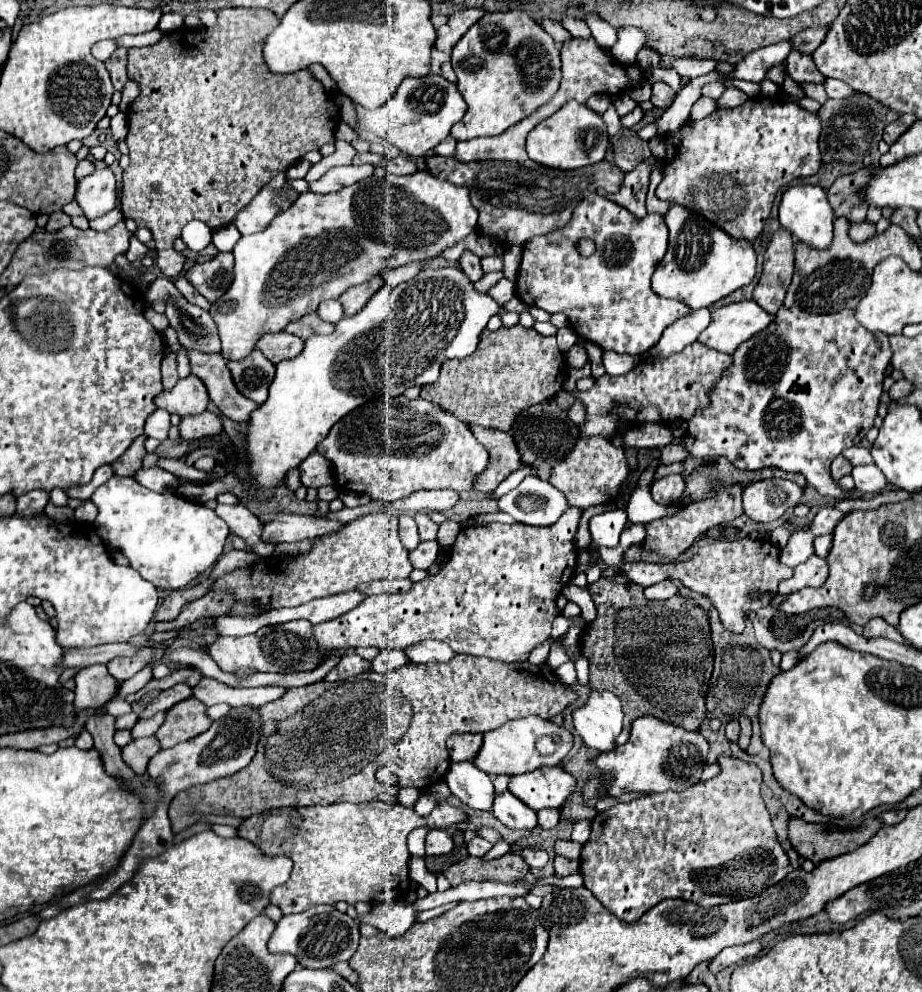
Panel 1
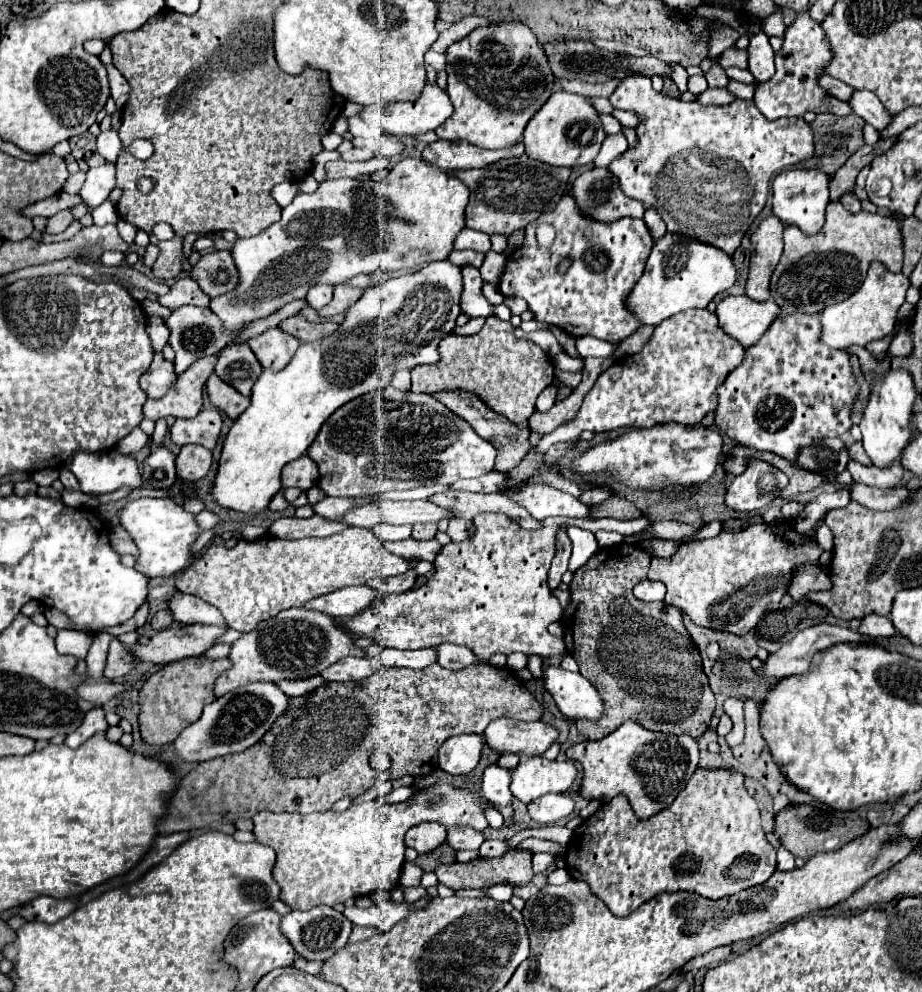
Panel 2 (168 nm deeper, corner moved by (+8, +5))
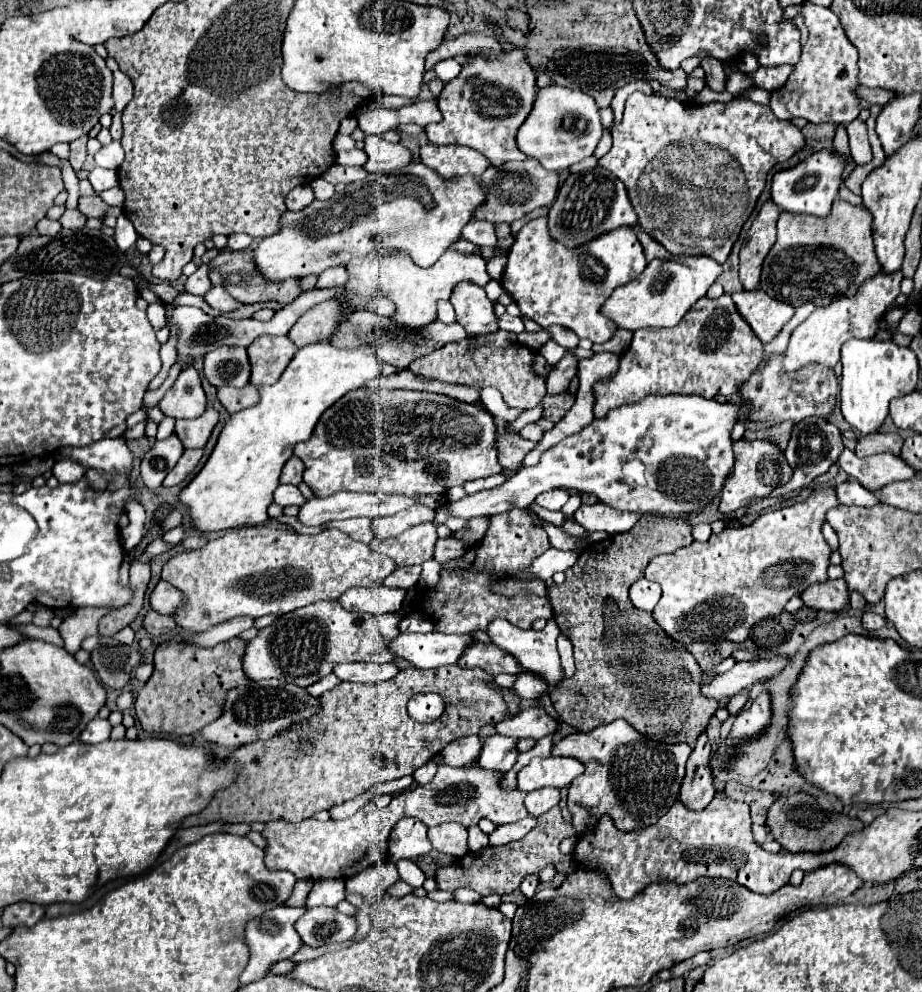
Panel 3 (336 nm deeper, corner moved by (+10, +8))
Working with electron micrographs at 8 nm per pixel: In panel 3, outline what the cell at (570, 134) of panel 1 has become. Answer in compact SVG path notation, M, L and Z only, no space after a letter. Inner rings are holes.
M549 85L539 89L529 117L519 127L517 145L527 157L537 159L545 169L561 171L593 155L601 139L601 129L599 109L591 95L579 89Z

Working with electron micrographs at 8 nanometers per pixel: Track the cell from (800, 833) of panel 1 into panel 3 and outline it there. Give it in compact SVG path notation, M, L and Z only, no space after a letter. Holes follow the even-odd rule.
M819 791L819 795L795 793L791 797L777 799L767 813L767 827L775 841L791 853L825 853L835 849L835 845L839 845L849 833L861 831L863 823L857 817L851 817L837 797Z

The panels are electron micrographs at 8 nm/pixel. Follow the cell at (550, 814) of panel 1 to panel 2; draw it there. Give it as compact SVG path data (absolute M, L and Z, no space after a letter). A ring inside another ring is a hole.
M549 794L533 800L527 808L529 808L529 816L535 822L553 824L561 818L567 818L573 812L575 802L565 794Z

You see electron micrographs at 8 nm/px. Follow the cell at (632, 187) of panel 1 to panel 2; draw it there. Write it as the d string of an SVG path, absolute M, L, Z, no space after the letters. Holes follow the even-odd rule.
M607 168L583 172L573 182L573 198L577 208L597 222L615 222L625 216L643 218L643 204L627 198Z

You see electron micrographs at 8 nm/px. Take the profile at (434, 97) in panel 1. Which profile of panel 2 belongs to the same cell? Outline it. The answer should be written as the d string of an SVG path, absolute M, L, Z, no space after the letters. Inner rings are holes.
M427 84L423 88L423 92L425 94L421 94L421 98L415 102L395 102L395 104L387 104L385 108L379 108L379 106L363 108L361 118L365 122L379 122L393 136L415 136L421 132L435 130L435 128L439 128L439 124L443 124L453 114L453 104L451 104L447 92L441 90L437 84Z

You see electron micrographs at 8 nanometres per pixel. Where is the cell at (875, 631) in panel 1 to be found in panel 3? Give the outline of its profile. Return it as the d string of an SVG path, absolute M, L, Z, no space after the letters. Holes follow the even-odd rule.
M869 609L863 613L861 621L863 621L863 627L865 627L867 631L877 631L877 629L881 629L881 627L887 625L887 619L885 619L885 617L881 617L881 615L877 615L877 613L869 611Z

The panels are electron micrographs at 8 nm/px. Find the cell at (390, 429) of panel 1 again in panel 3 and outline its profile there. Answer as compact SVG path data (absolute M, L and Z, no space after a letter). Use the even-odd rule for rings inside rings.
M355 389L347 393L335 405L331 405L327 413L323 413L311 439L295 445L293 453L305 461L303 481L317 497L327 497L337 491L443 495L455 485L491 477L503 471L495 449L495 421L481 405L461 403L445 395L405 389Z

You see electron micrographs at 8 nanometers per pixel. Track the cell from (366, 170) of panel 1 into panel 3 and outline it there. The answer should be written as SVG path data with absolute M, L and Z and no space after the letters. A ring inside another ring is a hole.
M367 135L365 137L365 151L367 151L367 163L363 165L369 173L389 173L399 171L405 165L411 163L411 151L403 145L393 145L381 139L379 135Z

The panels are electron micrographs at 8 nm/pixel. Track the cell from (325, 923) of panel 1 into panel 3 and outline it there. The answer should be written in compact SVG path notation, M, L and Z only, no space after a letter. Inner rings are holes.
M311 907L305 911L305 917L295 921L295 931L305 945L321 947L351 939L357 931L357 921L335 907Z

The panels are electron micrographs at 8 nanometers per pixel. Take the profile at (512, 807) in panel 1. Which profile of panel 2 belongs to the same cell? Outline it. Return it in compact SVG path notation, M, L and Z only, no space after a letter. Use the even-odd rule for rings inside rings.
M491 764L485 768L483 778L481 778L481 788L483 788L483 796L491 802L491 804L511 804L513 802L513 794L509 790L511 784L511 770L501 768L497 764Z

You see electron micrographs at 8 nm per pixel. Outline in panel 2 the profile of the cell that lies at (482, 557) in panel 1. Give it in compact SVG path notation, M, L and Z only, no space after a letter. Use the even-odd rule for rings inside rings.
M483 512L475 520L477 532L473 538L465 542L449 542L435 560L435 574L421 588L409 590L405 594L389 594L373 604L373 608L361 612L361 616L353 616L343 622L347 630L357 636L373 636L383 646L393 646L401 650L417 650L439 646L445 642L461 644L473 648L481 658L489 658L491 654L503 652L525 652L537 654L541 658L563 656L565 642L563 638L551 636L547 626L561 618L559 600L551 594L547 586L547 572L551 560L555 556L555 526L545 526L541 530L529 532L523 530L515 520L505 514Z

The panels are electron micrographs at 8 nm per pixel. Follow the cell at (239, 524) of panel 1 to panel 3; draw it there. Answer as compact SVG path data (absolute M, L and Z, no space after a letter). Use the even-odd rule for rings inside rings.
M177 525L177 527L169 529L169 531L163 535L163 539L165 539L167 543L173 543L173 545L181 543L183 537L185 537L185 527L183 527L183 525Z

